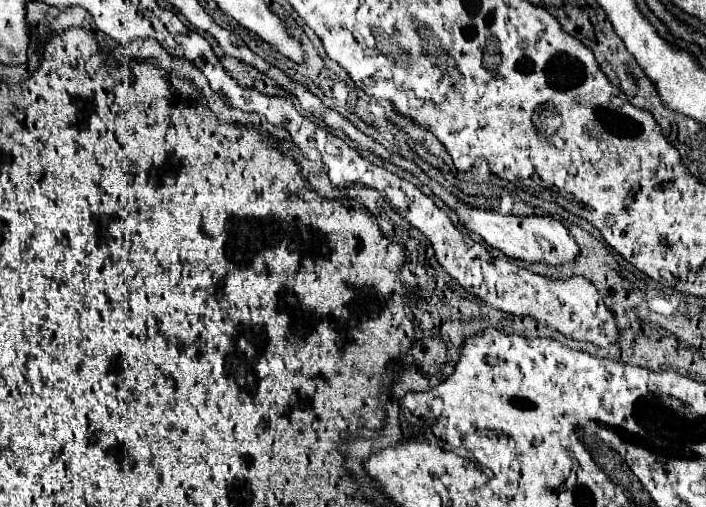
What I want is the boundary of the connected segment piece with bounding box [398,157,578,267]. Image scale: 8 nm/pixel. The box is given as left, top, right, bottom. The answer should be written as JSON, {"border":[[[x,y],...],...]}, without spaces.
{"border":[[[398,157],[398,167],[412,173],[416,179],[420,179],[424,185],[428,185],[434,193],[438,191],[436,195],[440,195],[444,199],[444,203],[456,211],[460,223],[468,231],[480,235],[490,247],[502,251],[504,255],[508,255],[512,259],[522,259],[526,263],[546,263],[546,265],[556,265],[556,267],[572,263],[578,257],[578,245],[560,221],[550,219],[550,217],[516,217],[516,215],[500,215],[500,213],[486,211],[486,209],[474,209],[474,207],[458,201],[456,197],[446,195],[446,191],[436,181],[432,181],[416,163],[406,161],[404,157]]]}

